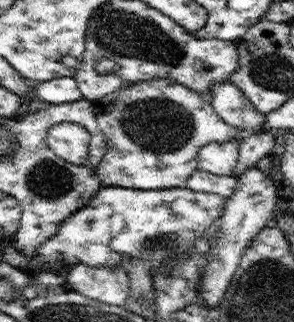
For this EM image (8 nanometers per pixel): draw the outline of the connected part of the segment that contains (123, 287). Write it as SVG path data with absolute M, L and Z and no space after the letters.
M74 265L66 276L66 286L90 299L114 306L126 304L130 277L125 269L104 270Z

